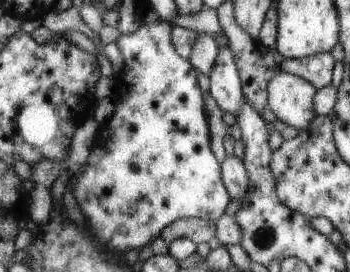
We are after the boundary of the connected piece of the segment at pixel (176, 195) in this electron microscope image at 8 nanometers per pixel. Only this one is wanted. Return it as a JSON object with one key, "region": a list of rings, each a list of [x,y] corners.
{"region":[[[161,20],[136,25],[134,32],[120,34],[114,43],[116,44],[122,56],[122,69],[118,75],[114,77],[115,87],[122,88],[121,96],[117,96],[117,102],[114,105],[114,111],[111,118],[101,126],[97,142],[93,143],[88,157],[86,158],[83,173],[75,180],[73,186],[73,196],[80,208],[80,212],[85,218],[85,224],[91,232],[93,238],[99,238],[99,244],[109,248],[109,252],[127,252],[130,249],[137,248],[142,250],[155,238],[159,237],[161,230],[166,224],[188,216],[195,218],[207,218],[207,220],[215,222],[220,216],[225,214],[225,208],[229,208],[229,204],[233,204],[233,197],[229,196],[228,189],[223,184],[221,176],[221,156],[211,152],[211,131],[208,129],[208,118],[204,111],[204,93],[197,86],[197,74],[195,70],[189,66],[189,62],[176,52],[172,45],[172,25]]]}

